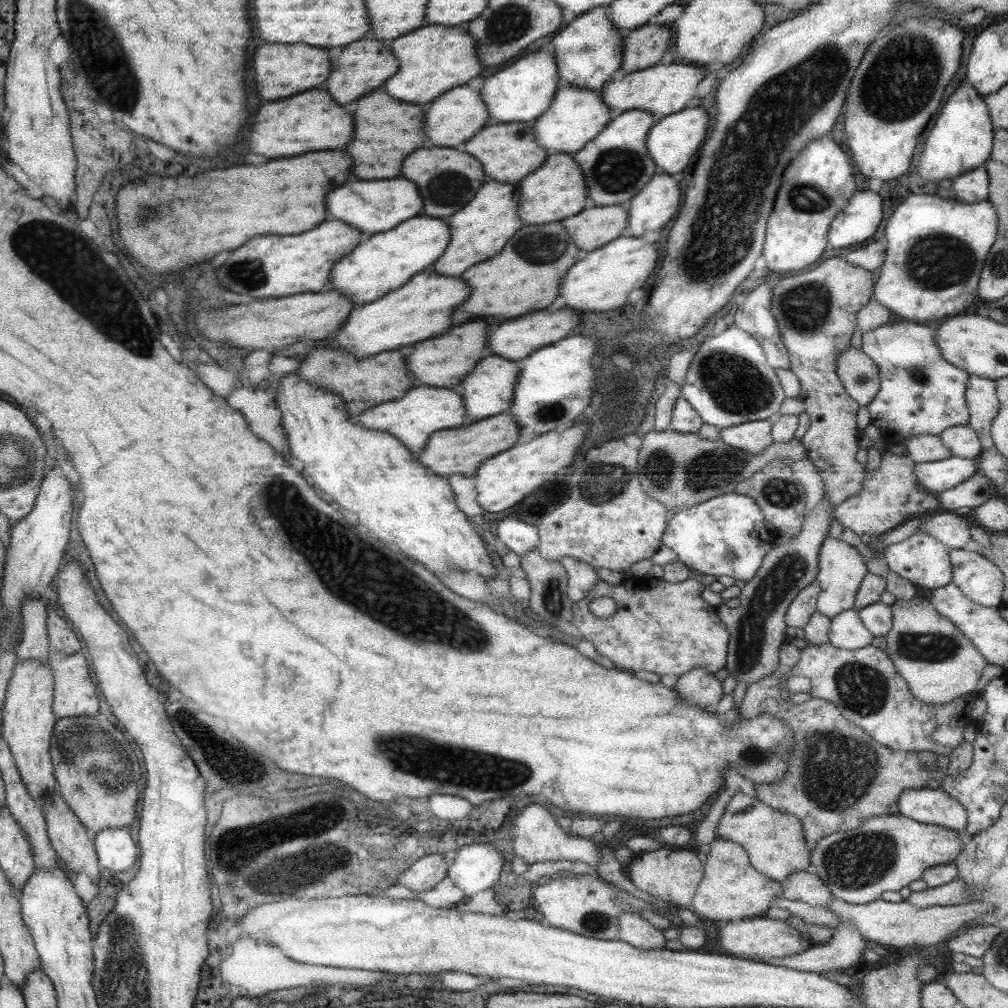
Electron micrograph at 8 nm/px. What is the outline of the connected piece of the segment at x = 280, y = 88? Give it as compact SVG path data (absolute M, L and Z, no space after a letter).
M270 44L258 46L252 60L252 72L256 82L256 94L266 100L288 98L292 94L320 86L330 76L330 54L324 48L312 48L308 44Z

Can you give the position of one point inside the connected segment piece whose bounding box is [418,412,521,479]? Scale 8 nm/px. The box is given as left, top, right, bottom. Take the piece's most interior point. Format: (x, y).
(462, 450)

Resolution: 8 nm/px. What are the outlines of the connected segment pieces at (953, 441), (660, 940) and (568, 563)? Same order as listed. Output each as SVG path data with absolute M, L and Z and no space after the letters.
M969 425L951 426L942 431L939 437L953 456L974 459L982 452L978 433Z
M624 912L619 918L620 940L646 950L664 949L667 938L663 930L652 926L636 912Z
M563 557L559 561L567 572L567 594L575 603L584 599L588 591L601 580L598 571L590 564L575 560L571 557Z

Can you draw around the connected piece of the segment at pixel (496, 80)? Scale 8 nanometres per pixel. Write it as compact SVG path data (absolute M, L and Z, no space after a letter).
M542 48L516 60L512 66L496 72L493 76L485 78L480 92L488 108L490 123L530 122L542 116L552 105L560 85L556 65L552 52Z

